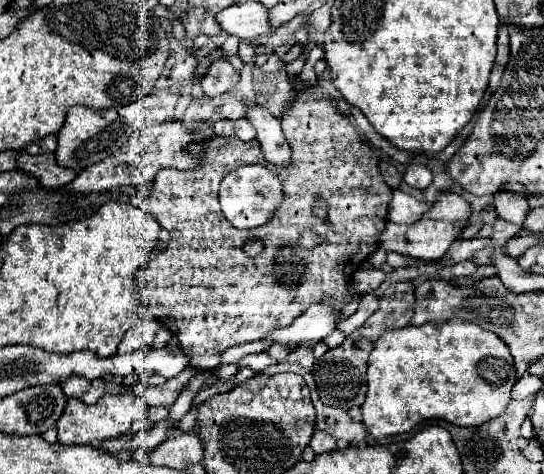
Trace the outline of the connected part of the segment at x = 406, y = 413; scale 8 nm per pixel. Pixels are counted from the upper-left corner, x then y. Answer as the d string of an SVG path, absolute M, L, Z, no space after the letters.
M450 321L442 325L426 323L420 327L406 325L392 329L374 343L368 359L368 391L362 403L362 423L376 439L406 433L426 419L444 419L460 427L482 425L498 417L510 401L510 389L516 381L512 363L508 345L498 335L478 329L474 323Z

